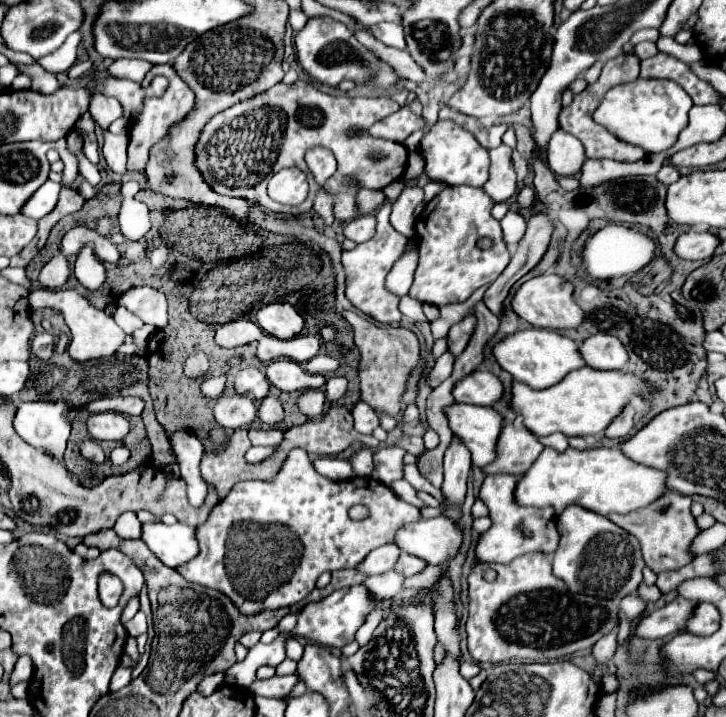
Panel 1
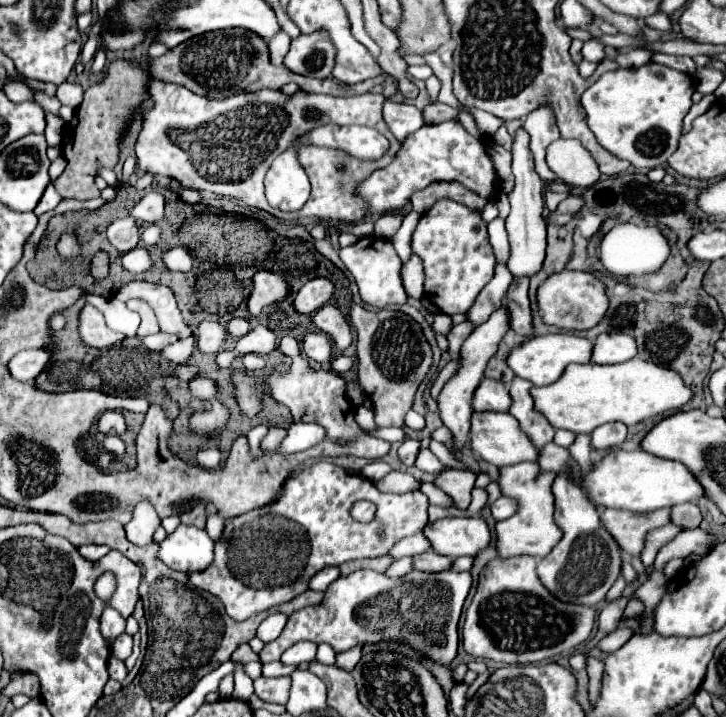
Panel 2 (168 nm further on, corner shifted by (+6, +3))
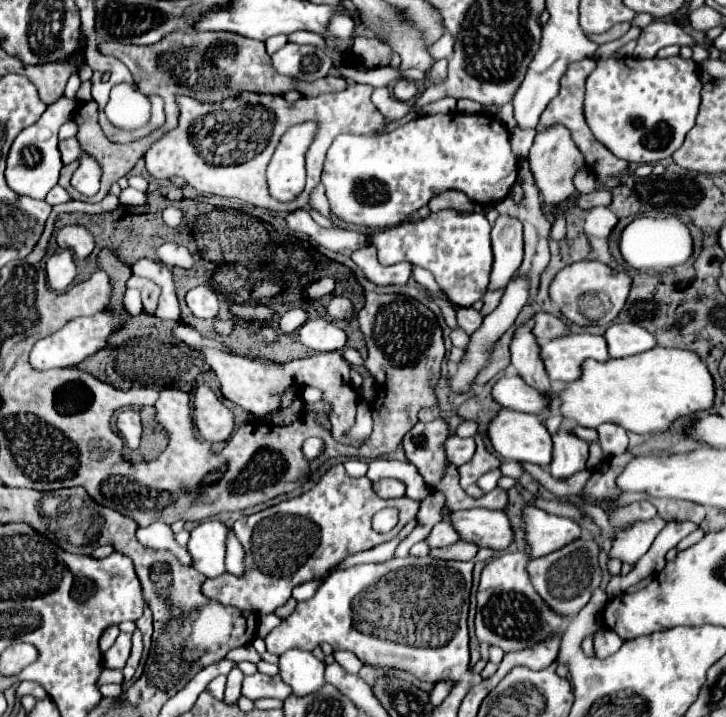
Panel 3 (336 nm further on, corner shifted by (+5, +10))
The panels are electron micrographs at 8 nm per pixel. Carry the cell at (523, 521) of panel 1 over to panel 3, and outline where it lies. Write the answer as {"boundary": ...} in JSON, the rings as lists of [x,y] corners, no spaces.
{"boundary":[[[524,507],[522,521],[524,541],[532,557],[552,553],[582,535],[582,529],[572,519],[550,515],[538,507]]]}

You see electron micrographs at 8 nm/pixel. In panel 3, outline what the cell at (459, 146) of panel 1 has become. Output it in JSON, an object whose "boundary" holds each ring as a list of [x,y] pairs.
{"boundary":[[[446,113],[420,115],[408,121],[406,125],[378,137],[338,135],[328,149],[322,183],[326,187],[326,197],[330,201],[332,215],[336,215],[348,225],[384,229],[384,225],[398,225],[406,221],[412,213],[424,207],[434,193],[446,189],[458,189],[480,205],[494,205],[508,195],[510,185],[516,181],[516,175],[518,159],[510,151],[510,135],[496,117]]]}

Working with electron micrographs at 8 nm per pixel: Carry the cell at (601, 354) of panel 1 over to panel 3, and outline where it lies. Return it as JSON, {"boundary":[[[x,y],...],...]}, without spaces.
{"boundary":[[[620,323],[606,329],[604,339],[608,343],[610,357],[630,357],[648,351],[656,345],[654,337],[636,323]]]}

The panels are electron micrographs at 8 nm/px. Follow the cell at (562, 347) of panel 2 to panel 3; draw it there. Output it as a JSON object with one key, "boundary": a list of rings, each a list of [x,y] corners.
{"boundary":[[[564,333],[548,343],[540,343],[540,357],[552,381],[574,381],[580,375],[580,363],[588,357],[608,359],[604,337],[588,333]]]}

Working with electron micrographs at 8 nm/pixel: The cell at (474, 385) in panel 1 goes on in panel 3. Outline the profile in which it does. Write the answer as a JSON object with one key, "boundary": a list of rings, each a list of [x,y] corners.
{"boundary":[[[504,375],[492,385],[492,399],[512,411],[542,413],[542,393],[534,393],[518,375]]]}

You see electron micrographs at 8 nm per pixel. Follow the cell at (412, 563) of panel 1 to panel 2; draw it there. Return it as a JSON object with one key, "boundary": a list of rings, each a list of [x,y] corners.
{"boundary":[[[425,552],[415,558],[415,570],[427,570],[427,572],[439,572],[439,570],[449,570],[453,564],[453,558],[435,554],[435,552]]]}

